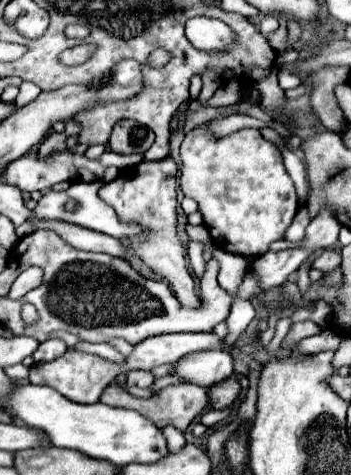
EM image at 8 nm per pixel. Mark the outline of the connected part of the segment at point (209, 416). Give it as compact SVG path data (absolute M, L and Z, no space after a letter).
M228 407L228 409L224 409L224 411L206 409L206 411L202 413L202 417L200 417L200 423L218 423L218 417L220 417L220 421L222 421L228 413L230 413L230 407Z

